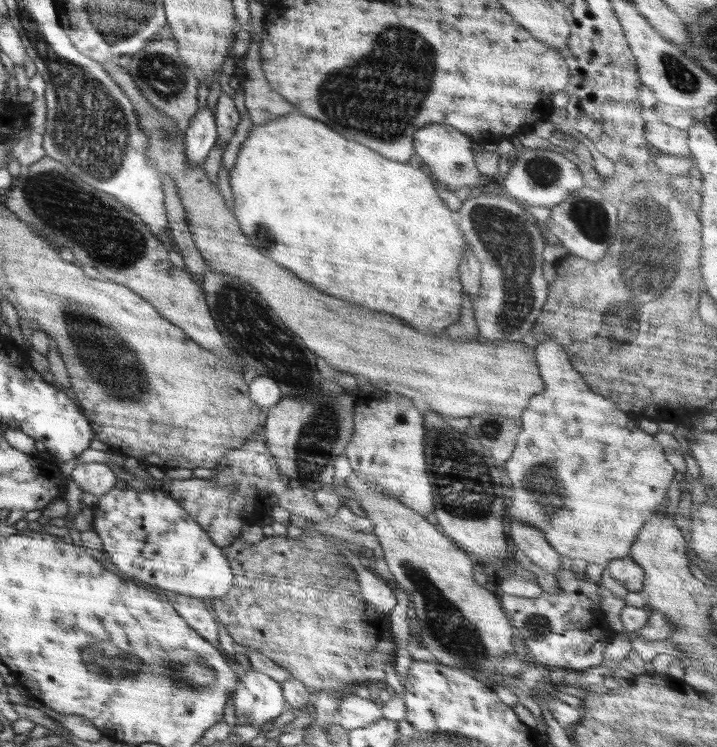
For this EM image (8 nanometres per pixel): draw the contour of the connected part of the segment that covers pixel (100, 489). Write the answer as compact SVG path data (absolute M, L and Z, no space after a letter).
M100 462L79 463L72 470L71 479L85 492L103 497L117 483L117 470L111 465Z

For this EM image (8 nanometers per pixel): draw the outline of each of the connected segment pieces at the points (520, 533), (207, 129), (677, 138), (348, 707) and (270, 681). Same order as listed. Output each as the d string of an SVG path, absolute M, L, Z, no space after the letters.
M511 522L510 536L514 545L526 555L535 565L540 566L546 572L557 575L559 568L564 565L564 556L558 554L544 538L544 534L528 523Z
M207 104L190 119L190 124L183 134L187 165L193 167L204 164L218 137L214 120L215 114Z
M660 120L645 124L644 139L664 154L694 157L687 145L688 132L674 129Z
M344 694L338 705L334 720L347 731L370 726L383 717L378 704L372 700L360 698L358 695Z
M252 671L241 673L239 685L232 694L236 724L262 726L288 709L281 684L267 674Z

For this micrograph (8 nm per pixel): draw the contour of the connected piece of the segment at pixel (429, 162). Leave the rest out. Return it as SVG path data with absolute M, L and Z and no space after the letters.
M430 124L430 126L420 128L414 134L413 150L417 158L422 158L432 178L438 180L439 184L446 186L448 190L456 191L462 186L484 184L485 177L476 168L471 143L468 137L452 126Z

